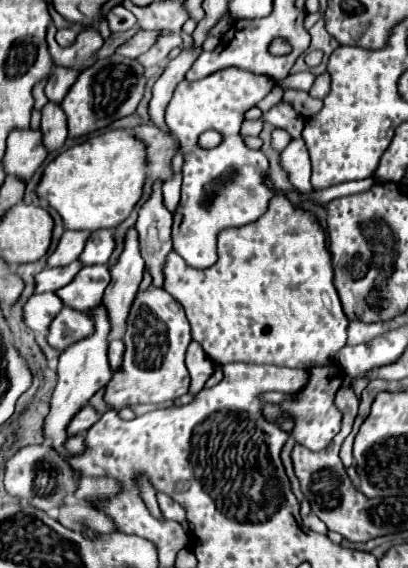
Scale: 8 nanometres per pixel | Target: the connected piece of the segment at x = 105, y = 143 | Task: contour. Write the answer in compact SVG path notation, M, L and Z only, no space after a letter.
M127 129L107 131L59 153L43 171L37 197L45 199L63 219L67 231L113 229L125 221L141 197L145 183L143 143Z

